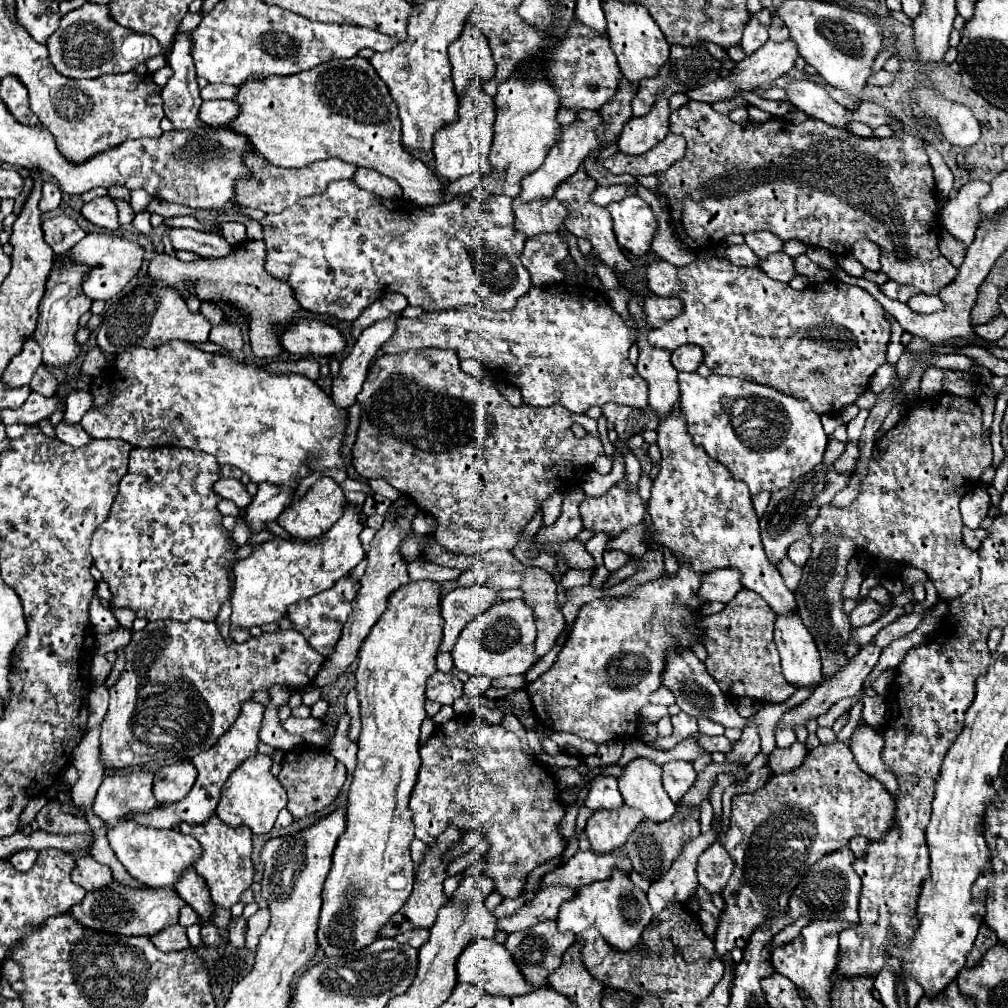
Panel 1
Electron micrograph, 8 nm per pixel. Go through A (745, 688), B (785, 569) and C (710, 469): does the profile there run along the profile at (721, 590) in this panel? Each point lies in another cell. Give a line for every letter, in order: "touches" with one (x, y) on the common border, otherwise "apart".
A: touches (735, 595)
B: apart
C: touches (732, 569)

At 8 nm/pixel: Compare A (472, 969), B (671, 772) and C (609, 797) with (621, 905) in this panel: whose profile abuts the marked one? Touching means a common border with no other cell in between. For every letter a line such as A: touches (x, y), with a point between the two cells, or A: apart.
A: apart
B: apart
C: apart

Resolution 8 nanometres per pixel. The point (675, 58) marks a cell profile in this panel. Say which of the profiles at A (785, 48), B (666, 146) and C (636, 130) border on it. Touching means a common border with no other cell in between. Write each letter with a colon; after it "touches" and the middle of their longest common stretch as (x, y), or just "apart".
A: touches (704, 84)
B: apart
C: touches (651, 106)

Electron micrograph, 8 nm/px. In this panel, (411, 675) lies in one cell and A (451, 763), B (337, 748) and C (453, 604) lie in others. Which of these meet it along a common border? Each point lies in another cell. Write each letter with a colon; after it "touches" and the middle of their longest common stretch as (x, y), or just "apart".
A: touches (411, 791)
B: touches (356, 758)
C: touches (442, 624)

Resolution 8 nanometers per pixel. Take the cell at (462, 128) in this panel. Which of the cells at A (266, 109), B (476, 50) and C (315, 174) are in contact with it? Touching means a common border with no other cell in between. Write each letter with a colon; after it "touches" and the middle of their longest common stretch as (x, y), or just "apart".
A: touches (440, 177)
B: touches (468, 84)
C: apart

